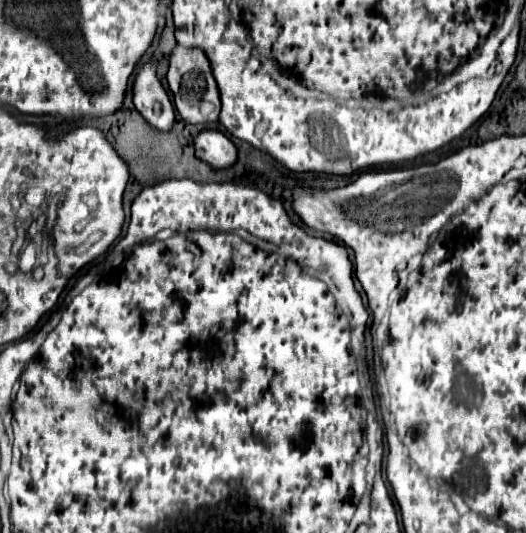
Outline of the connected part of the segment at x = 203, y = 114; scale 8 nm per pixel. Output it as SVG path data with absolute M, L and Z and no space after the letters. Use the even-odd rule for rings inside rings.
M176 47L170 57L170 71L168 71L168 87L174 95L174 103L182 119L190 125L206 125L206 123L216 123L218 113L220 113L220 97L218 97L218 87L212 77L210 63L206 55L202 55L200 49L186 49L186 47Z

